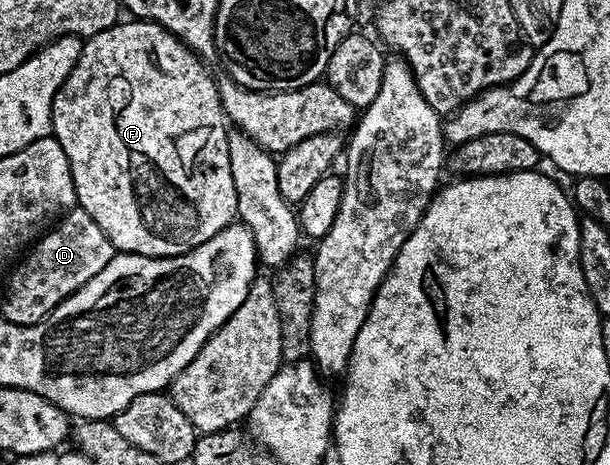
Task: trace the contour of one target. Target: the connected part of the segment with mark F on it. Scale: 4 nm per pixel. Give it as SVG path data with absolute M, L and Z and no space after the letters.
M137 18L113 24L108 30L89 37L82 45L82 53L66 81L58 87L52 102L50 126L54 139L60 142L70 163L74 179L74 193L78 199L77 207L82 208L104 230L110 245L119 253L131 252L137 256L182 256L196 246L208 242L220 230L235 223L238 214L236 186L232 183L232 166L228 158L228 121L222 108L218 93L218 80L210 77L210 72L202 57L189 48L179 36L173 36L164 26L150 20Z

